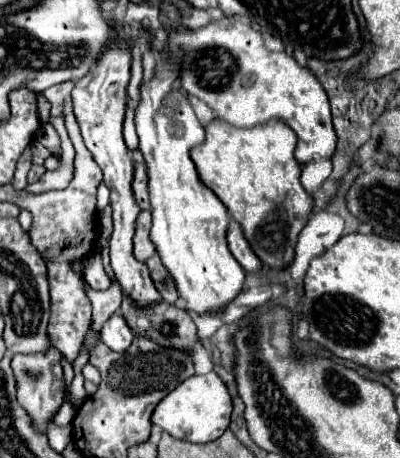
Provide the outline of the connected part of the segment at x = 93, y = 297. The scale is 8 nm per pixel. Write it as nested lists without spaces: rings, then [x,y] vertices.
[[[113,282],[113,286],[109,290],[97,292],[90,286],[86,287],[87,296],[93,306],[93,320],[91,320],[91,328],[99,330],[105,320],[117,312],[117,308],[121,306],[121,290],[117,286],[117,282]]]

